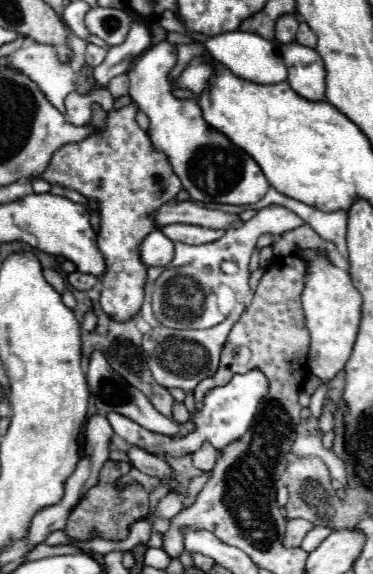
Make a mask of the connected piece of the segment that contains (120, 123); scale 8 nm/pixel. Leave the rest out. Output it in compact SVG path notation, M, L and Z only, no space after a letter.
M128 104L120 110L112 110L108 114L108 126L106 130L94 132L86 140L78 144L64 144L52 154L50 164L46 170L40 174L42 180L48 180L50 184L60 184L66 188L72 188L80 192L86 198L96 198L100 202L100 234L98 234L98 248L106 260L106 270L100 276L102 282L102 294L100 294L100 304L102 310L114 318L116 322L126 322L134 318L144 300L144 282L146 282L146 266L140 260L140 240L148 236L148 232L156 230L152 224L150 214L160 208L160 204L168 204L176 198L176 194L182 190L180 178L172 172L172 166L168 164L166 156L162 152L156 152L148 140L148 134L136 124L136 104Z

